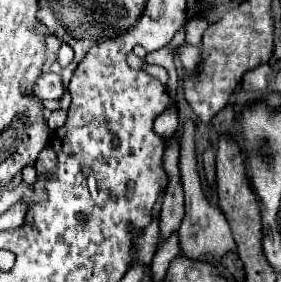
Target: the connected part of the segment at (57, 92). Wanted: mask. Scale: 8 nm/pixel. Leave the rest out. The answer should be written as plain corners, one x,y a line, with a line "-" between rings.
44,72
34,86
34,92
44,100
62,100
62,96
64,96
62,76
54,74
54,72

